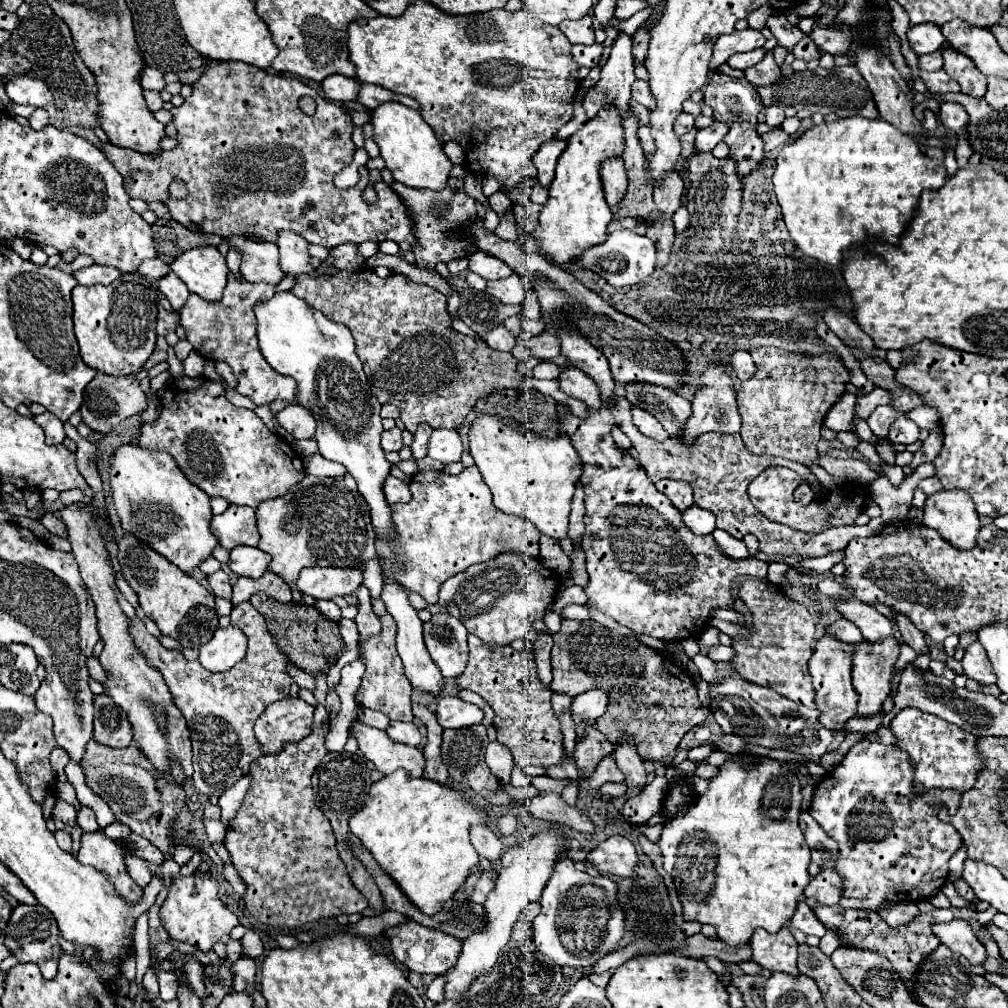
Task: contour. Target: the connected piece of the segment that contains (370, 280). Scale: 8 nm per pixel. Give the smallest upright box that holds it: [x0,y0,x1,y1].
[292,269,532,433]

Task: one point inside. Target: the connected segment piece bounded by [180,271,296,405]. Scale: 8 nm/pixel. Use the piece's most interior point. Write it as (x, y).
(225, 330)

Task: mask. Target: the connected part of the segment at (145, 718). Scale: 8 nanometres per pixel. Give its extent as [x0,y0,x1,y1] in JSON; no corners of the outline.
[60,503,192,779]

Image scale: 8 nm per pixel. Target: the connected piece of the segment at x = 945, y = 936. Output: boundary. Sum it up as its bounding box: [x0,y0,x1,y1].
[932,919,988,965]

